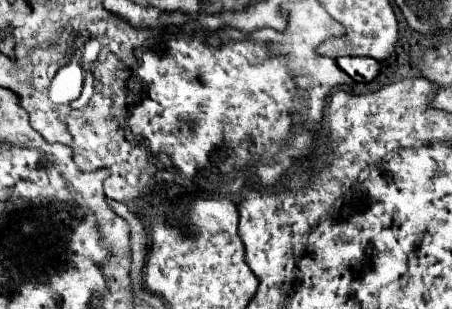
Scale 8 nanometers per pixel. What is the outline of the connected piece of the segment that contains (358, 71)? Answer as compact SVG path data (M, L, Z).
M340 57L336 63L358 83L368 83L380 73L380 63L370 57Z

